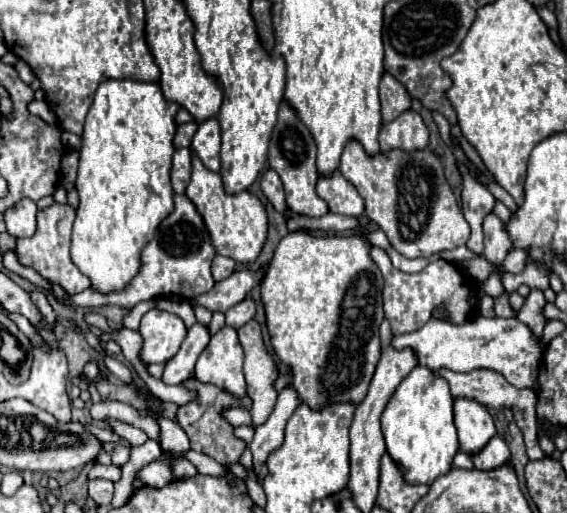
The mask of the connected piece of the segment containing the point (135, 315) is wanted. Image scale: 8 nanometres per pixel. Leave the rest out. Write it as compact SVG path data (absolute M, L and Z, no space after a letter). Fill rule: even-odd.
M145 301L145 303L135 305L135 307L125 315L125 319L123 319L125 327L137 331L137 329L139 329L139 323L141 323L141 317L143 317L149 309L153 309L153 307L155 307L155 301Z

